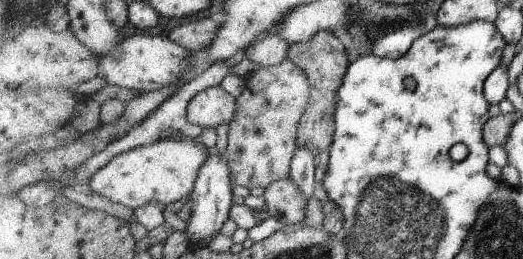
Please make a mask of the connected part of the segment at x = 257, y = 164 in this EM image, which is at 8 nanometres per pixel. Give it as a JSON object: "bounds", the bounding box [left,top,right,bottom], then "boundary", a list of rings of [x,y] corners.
{"bounds":[228,58,311,190],"boundary":[[[289,58],[273,67],[261,67],[245,81],[244,91],[238,101],[238,115],[231,123],[229,131],[228,156],[235,183],[250,190],[261,187],[268,188],[274,181],[290,177],[291,162],[298,148],[299,122],[311,100],[311,83],[306,71],[296,66]]]}

